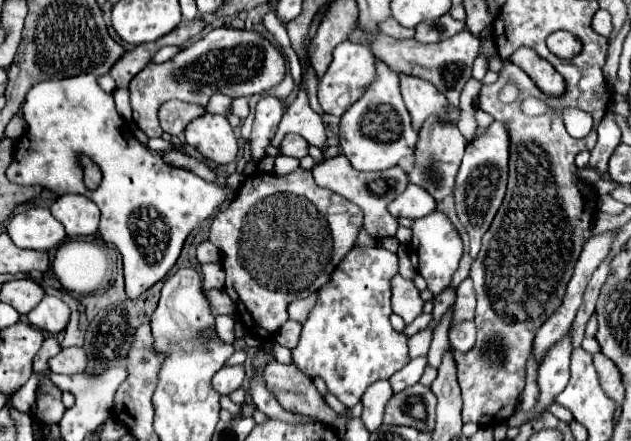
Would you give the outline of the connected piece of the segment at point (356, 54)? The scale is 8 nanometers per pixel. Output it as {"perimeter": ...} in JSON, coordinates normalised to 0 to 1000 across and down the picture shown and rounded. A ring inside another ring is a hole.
{"perimeter":[[[547,93],[531,111],[528,138],[518,156],[518,166],[512,170],[506,197],[502,197],[502,215],[506,215],[506,234],[512,243],[515,256],[525,261],[544,261],[578,206],[582,197],[594,184],[594,125],[585,107],[569,102],[569,98],[556,98]]]}

